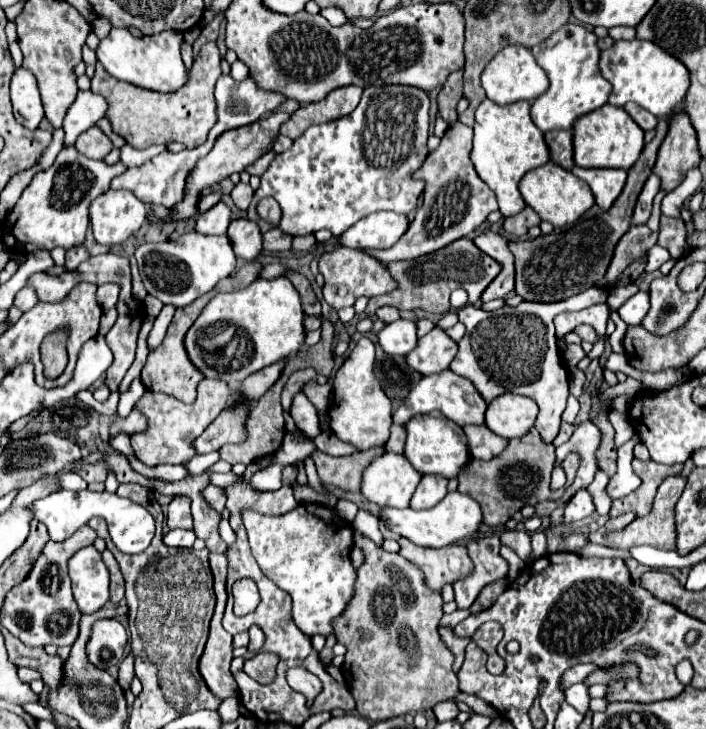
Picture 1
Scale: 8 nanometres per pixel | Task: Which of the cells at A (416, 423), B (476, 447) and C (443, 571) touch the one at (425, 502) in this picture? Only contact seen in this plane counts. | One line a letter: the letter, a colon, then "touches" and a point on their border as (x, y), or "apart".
A: touches (437, 474)
B: apart
C: apart

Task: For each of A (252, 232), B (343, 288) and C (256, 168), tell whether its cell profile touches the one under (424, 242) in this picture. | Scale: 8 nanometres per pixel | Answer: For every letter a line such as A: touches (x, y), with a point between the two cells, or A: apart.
A: apart
B: touches (375, 257)
C: apart

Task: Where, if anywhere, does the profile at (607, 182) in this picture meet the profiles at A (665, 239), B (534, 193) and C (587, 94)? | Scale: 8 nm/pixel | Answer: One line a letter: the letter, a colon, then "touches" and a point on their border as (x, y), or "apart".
A: apart
B: touches (584, 183)
C: apart

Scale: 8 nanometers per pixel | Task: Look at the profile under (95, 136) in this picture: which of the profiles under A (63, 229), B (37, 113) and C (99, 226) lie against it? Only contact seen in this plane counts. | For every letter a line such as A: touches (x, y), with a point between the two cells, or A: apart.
A: touches (85, 155)
B: apart
C: apart

